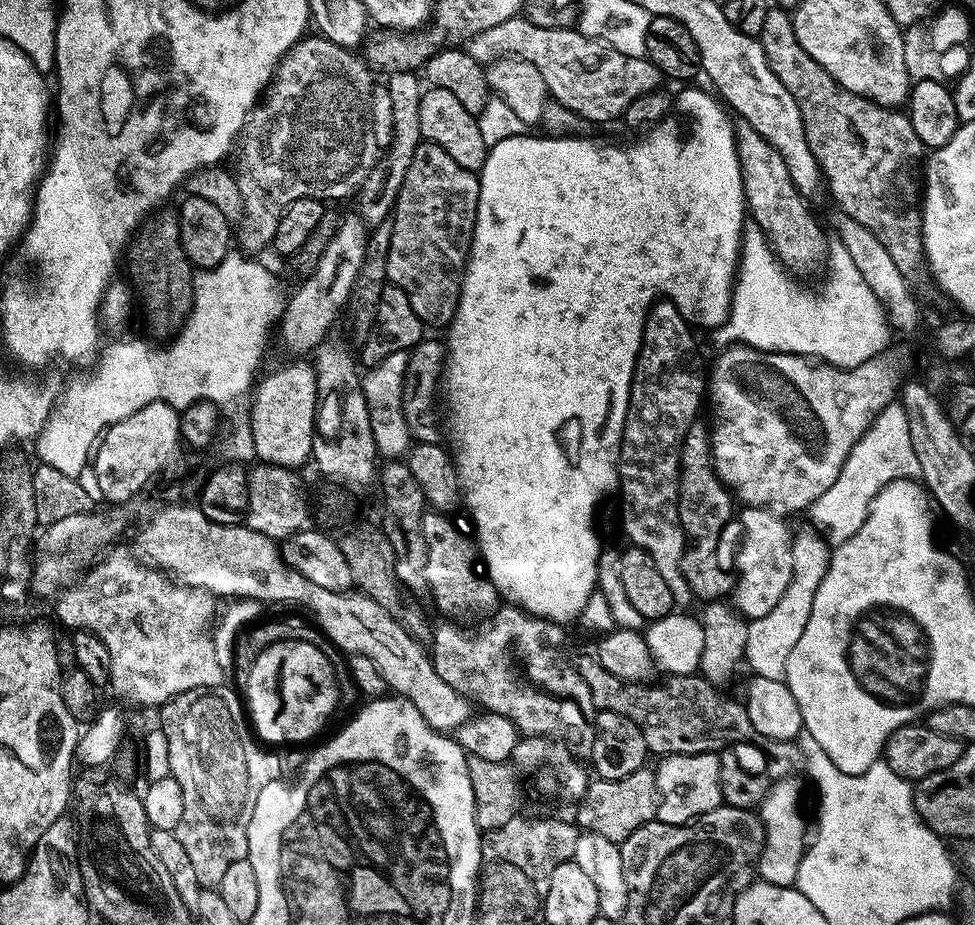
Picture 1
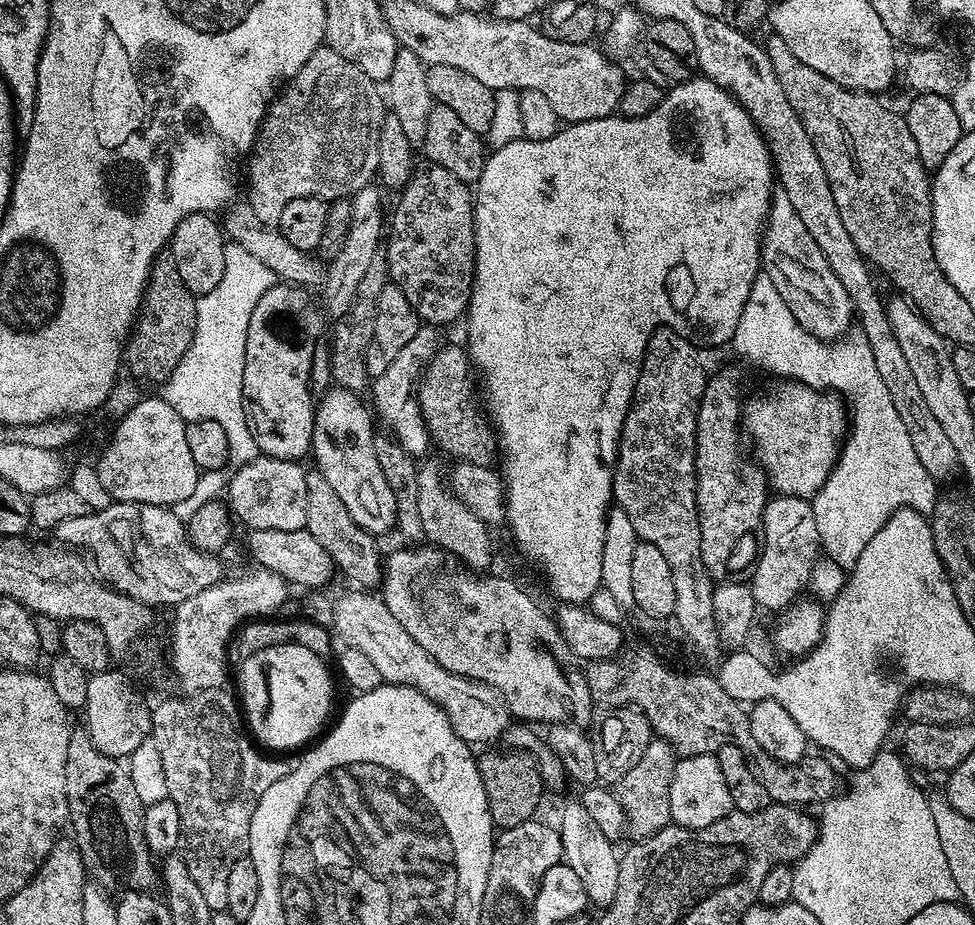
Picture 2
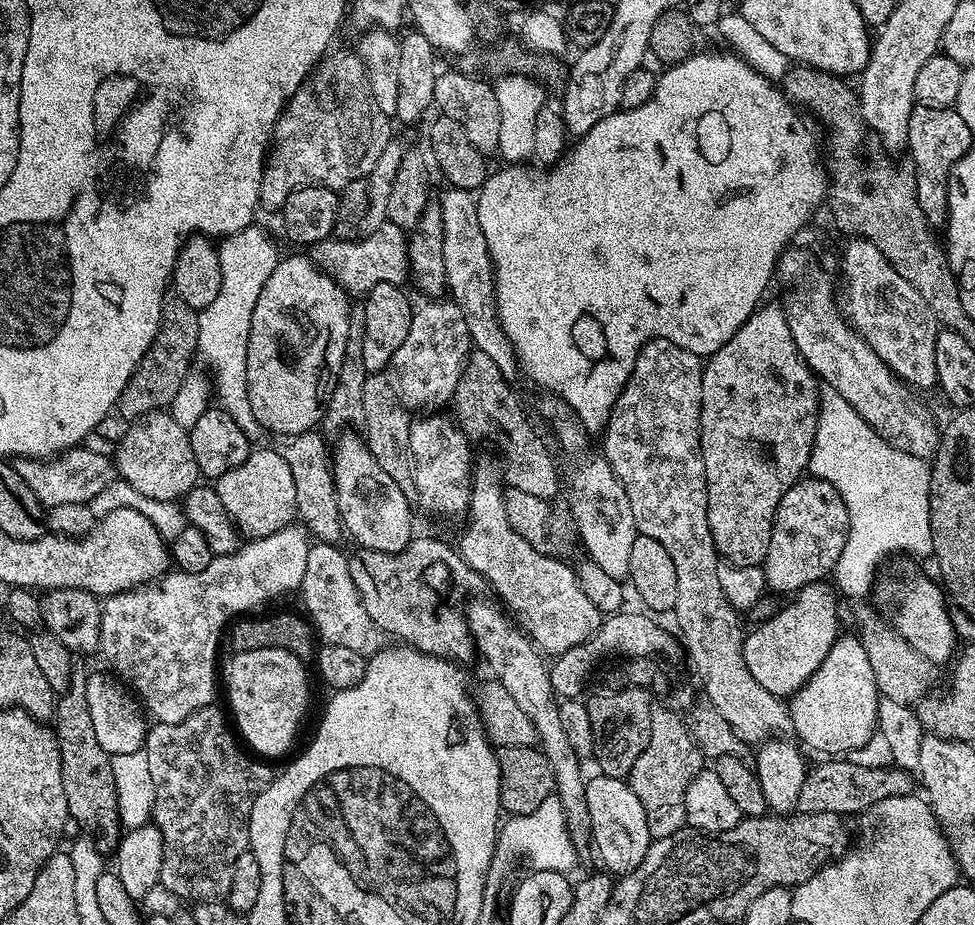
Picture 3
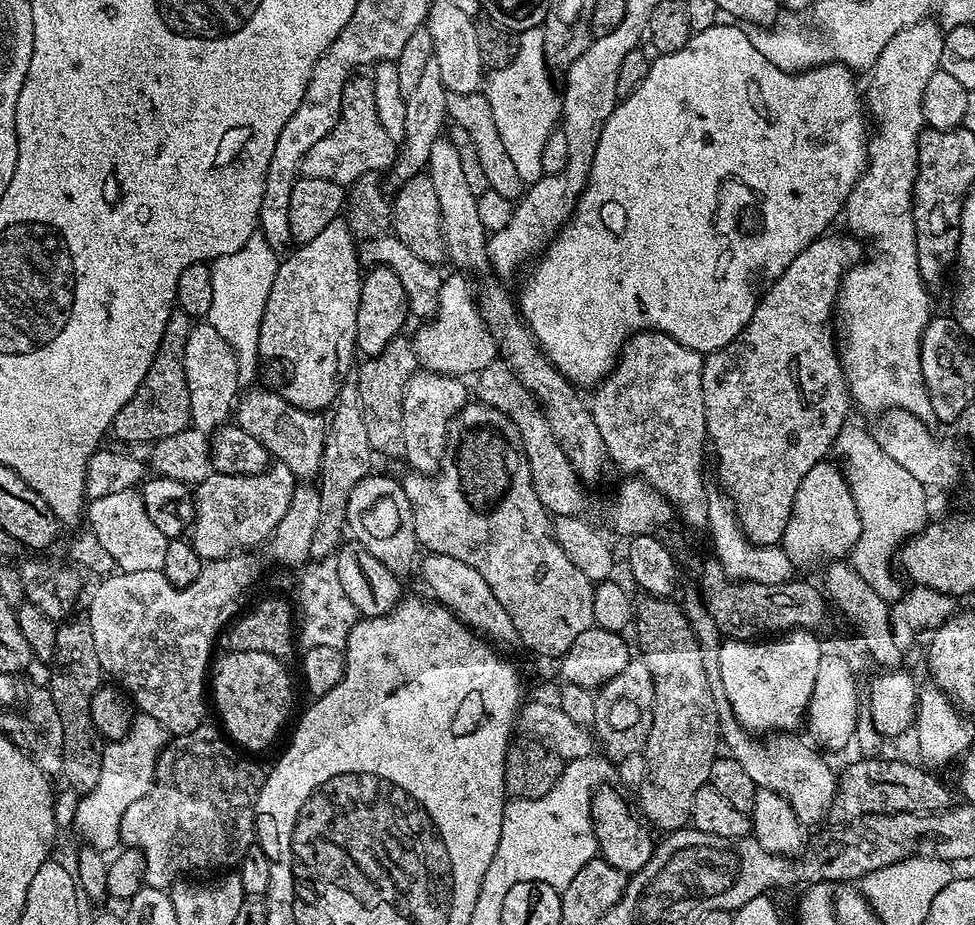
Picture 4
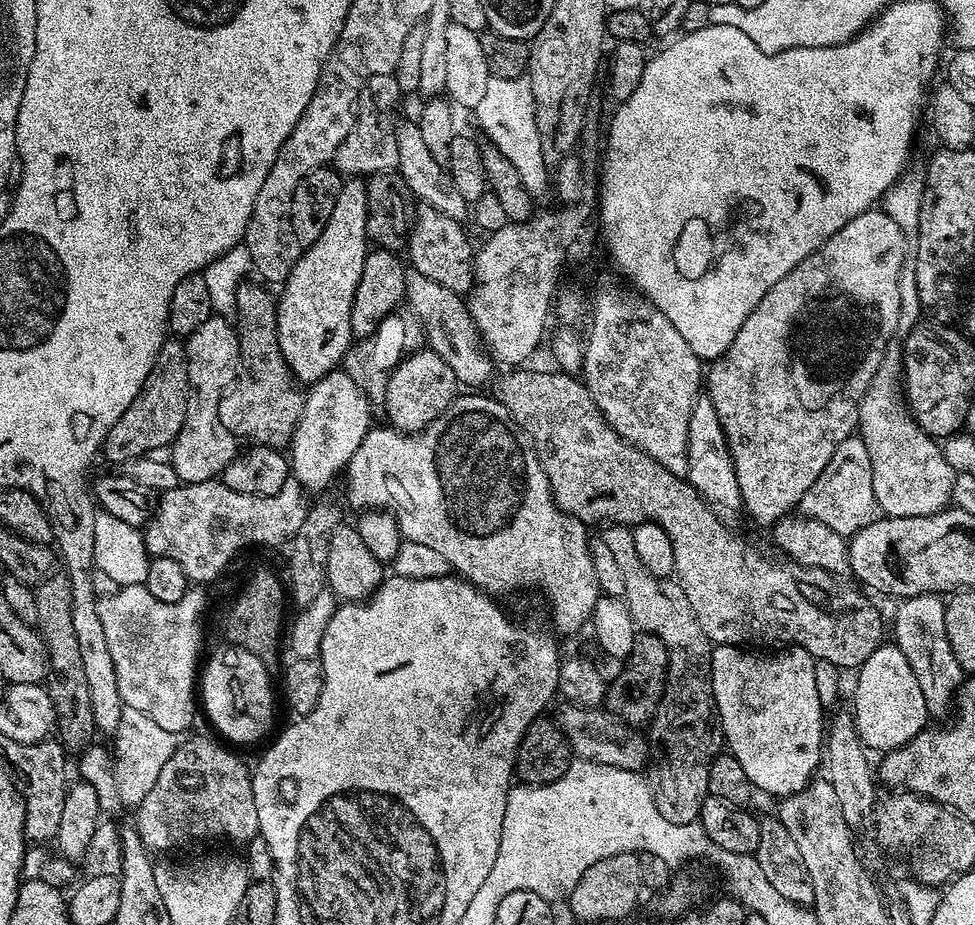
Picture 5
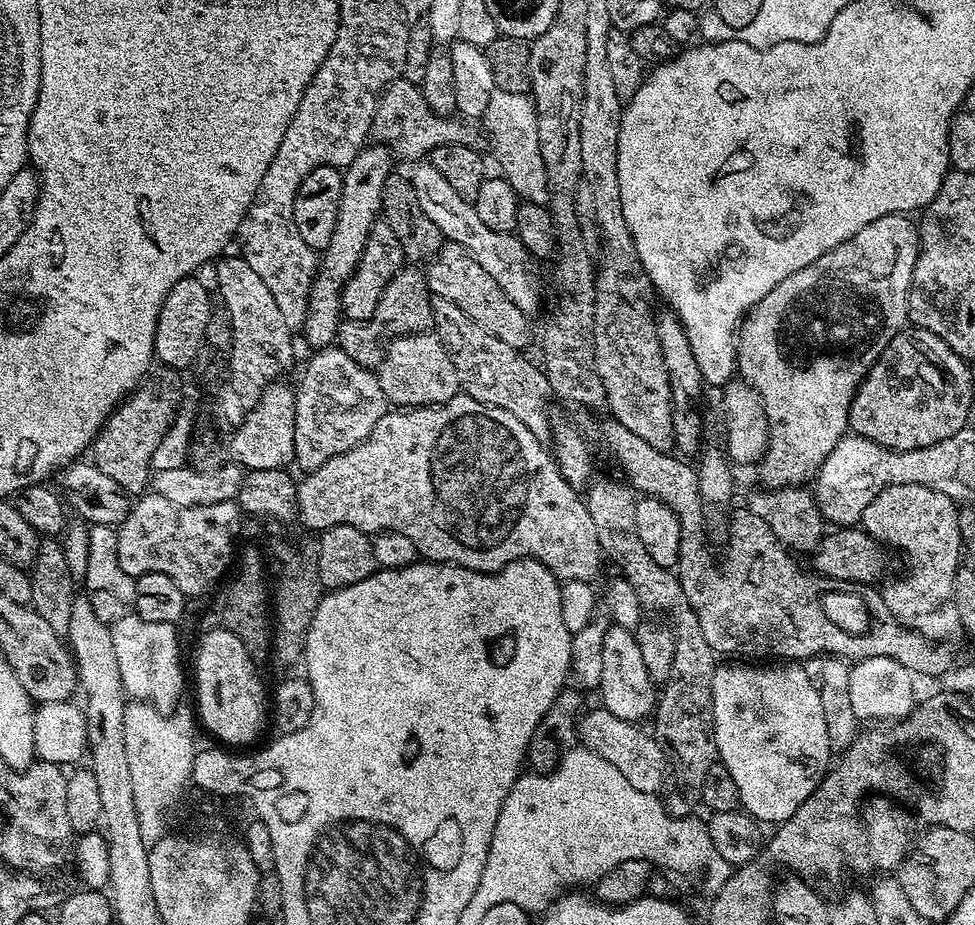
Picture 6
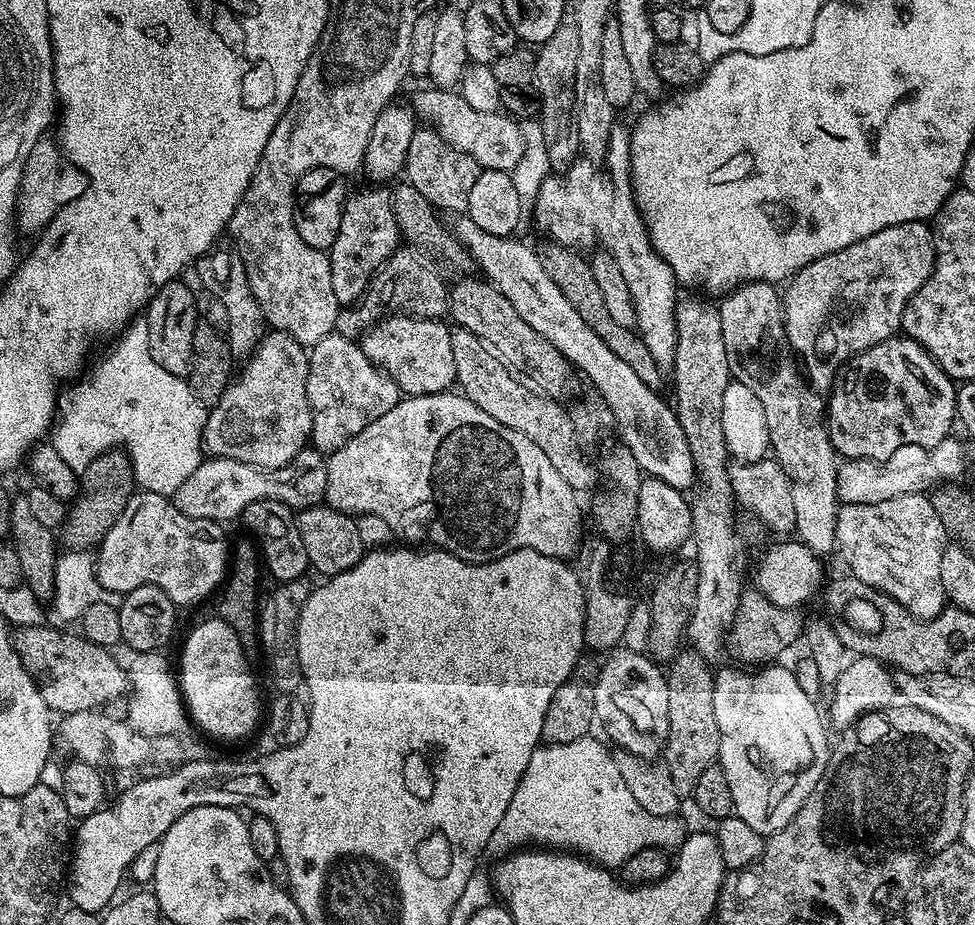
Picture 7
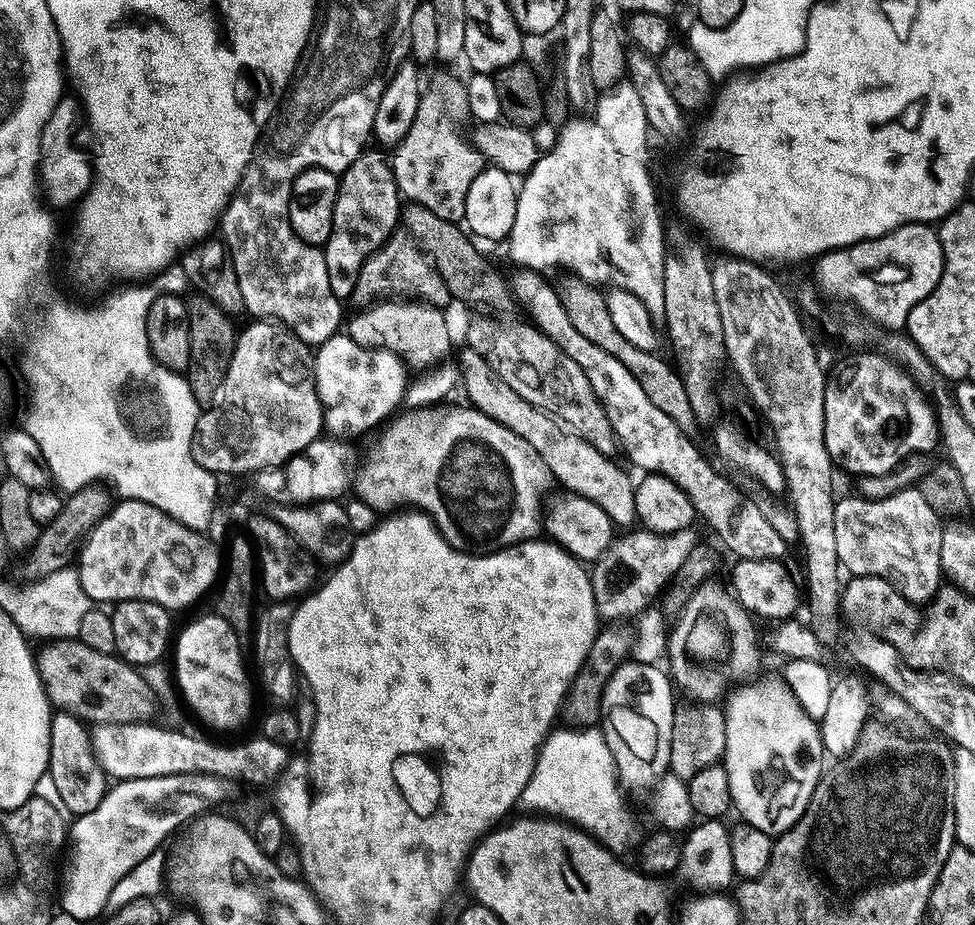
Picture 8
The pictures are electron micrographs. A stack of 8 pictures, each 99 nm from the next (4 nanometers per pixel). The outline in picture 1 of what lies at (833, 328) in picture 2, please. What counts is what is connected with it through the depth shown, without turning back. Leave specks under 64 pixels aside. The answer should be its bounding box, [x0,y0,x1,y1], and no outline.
[735,121,827,264]

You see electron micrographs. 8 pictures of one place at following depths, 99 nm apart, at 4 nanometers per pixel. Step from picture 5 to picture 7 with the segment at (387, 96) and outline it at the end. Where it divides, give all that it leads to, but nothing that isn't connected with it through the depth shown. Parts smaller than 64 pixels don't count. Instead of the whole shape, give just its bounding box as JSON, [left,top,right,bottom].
[410,86,523,174]

